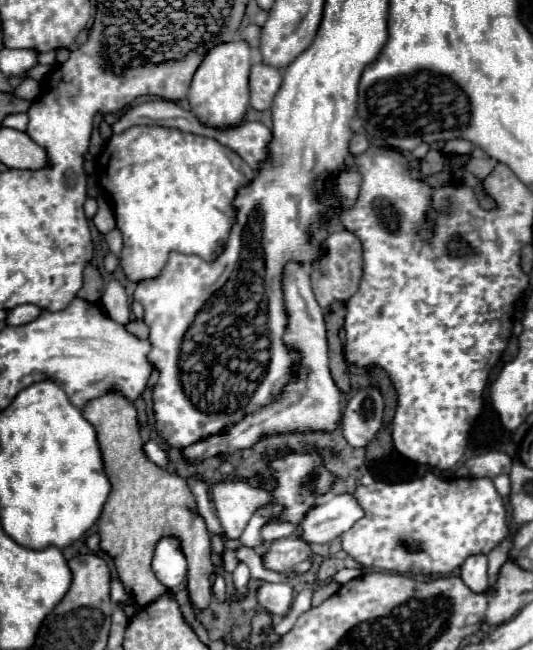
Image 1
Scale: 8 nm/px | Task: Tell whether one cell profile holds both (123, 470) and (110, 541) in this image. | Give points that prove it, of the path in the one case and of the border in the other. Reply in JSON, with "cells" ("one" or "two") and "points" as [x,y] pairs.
{"cells":"one","points":[[118,519],[114,533]]}

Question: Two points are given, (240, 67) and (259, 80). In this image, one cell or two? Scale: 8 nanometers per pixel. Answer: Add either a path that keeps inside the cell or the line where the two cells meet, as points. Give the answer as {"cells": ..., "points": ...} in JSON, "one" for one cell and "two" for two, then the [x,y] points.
{"cells":"two","points":[[249,107],[249,76],[251,73],[252,63],[254,61]]}

